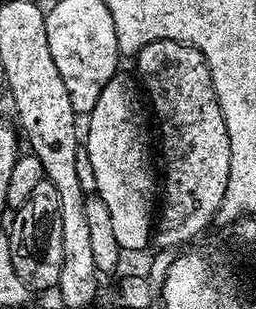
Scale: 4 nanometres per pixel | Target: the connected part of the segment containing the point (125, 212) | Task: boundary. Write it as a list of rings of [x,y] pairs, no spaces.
[[[124,72],[113,75],[87,115],[83,145],[95,174],[96,193],[107,205],[112,226],[155,226],[155,176],[147,159],[147,126],[137,103],[136,81]]]

